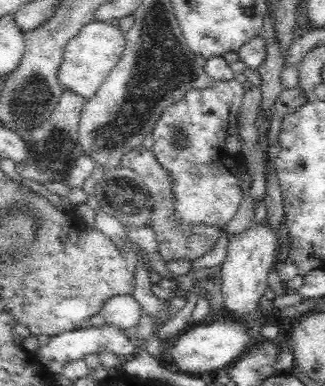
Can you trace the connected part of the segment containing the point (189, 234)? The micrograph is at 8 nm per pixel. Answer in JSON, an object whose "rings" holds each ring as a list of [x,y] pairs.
{"rings":[[[143,146],[131,149],[129,153],[123,155],[121,167],[129,168],[140,175],[151,194],[153,194],[153,213],[150,214],[149,226],[152,227],[156,235],[158,250],[163,257],[163,261],[185,259],[185,261],[192,263],[215,249],[215,245],[219,241],[220,229],[209,228],[201,222],[181,224],[173,202],[173,180],[171,180],[168,170],[165,170],[159,164],[150,149]]]}

